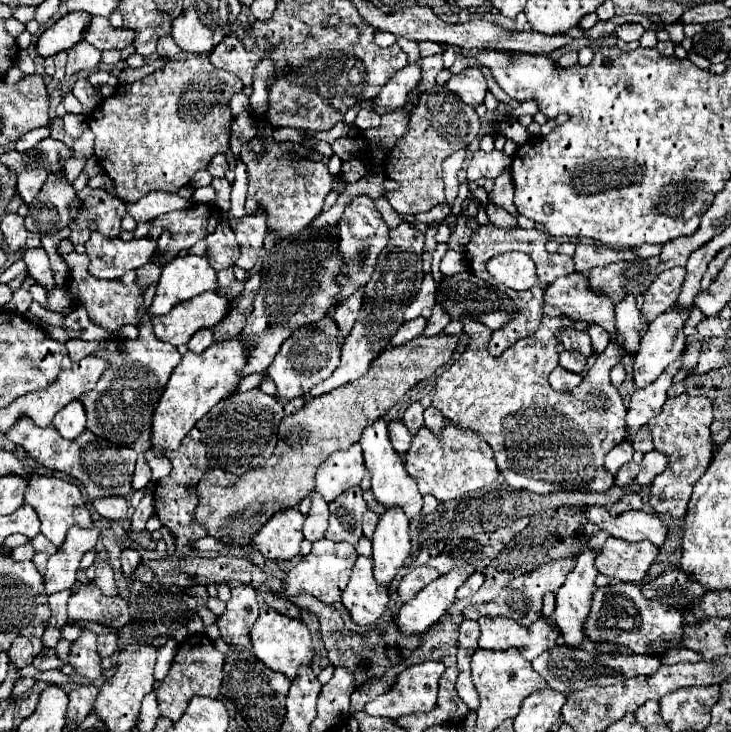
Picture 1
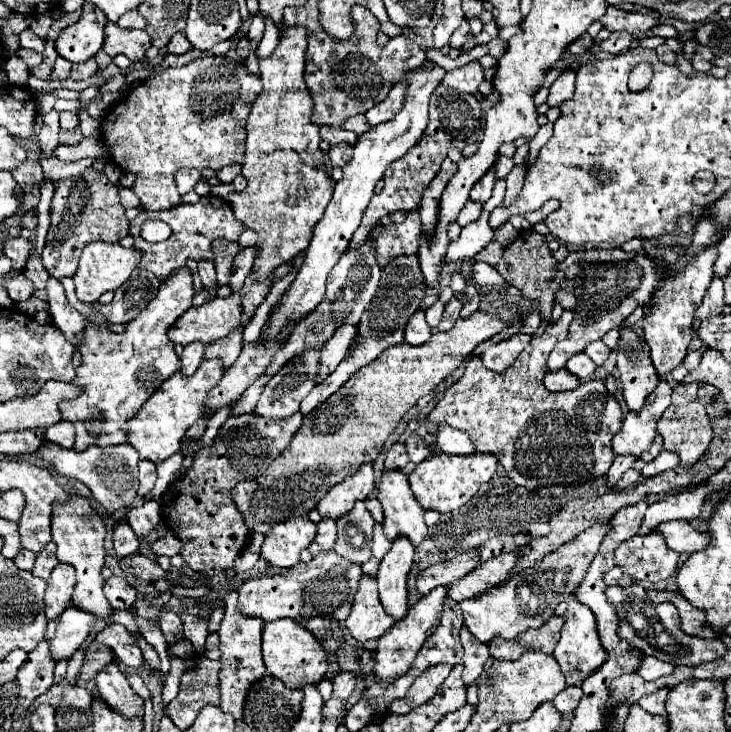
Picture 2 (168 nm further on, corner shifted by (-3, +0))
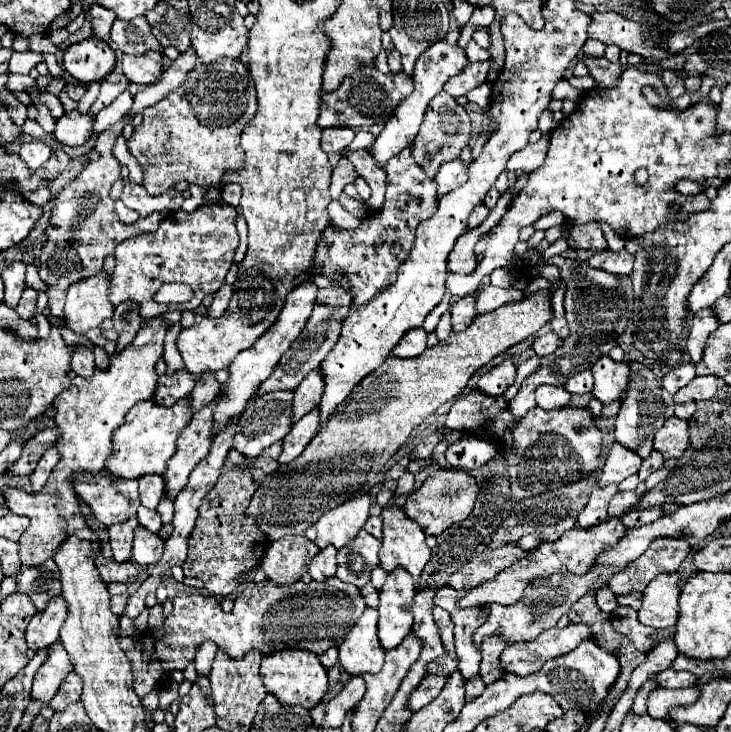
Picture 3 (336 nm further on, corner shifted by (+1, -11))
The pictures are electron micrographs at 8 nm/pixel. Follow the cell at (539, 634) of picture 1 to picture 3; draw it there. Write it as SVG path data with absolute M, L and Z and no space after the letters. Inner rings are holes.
M569 625L565 629L553 627L529 643L509 645L501 655L501 665L509 673L525 677L539 671L545 661L567 655L583 641L595 641L587 625Z

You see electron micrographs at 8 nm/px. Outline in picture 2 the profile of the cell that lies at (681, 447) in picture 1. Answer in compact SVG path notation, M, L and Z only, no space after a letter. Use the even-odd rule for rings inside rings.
M701 400L669 406L657 424L657 432L665 442L665 450L677 452L681 466L695 464L707 452L713 438L713 428Z

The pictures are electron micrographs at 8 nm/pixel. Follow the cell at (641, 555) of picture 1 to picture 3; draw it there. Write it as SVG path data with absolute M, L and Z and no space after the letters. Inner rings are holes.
M661 537L651 543L651 547L635 561L631 561L621 575L615 575L609 581L613 593L631 593L645 591L649 581L659 573L673 573L679 569L683 559L691 553L691 545L683 539Z

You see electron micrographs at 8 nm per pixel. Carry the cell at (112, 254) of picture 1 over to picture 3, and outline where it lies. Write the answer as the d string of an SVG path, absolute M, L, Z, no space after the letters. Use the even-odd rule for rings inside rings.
M105 273L73 283L67 291L63 307L65 325L73 333L83 335L93 327L99 327L103 319L113 317L113 305L107 299L107 291L109 275Z

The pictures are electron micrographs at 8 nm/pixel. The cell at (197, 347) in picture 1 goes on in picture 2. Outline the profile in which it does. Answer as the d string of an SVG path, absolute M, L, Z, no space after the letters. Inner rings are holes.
M203 342L187 344L187 346L185 346L185 352L181 354L181 360L183 360L181 372L193 374L193 372L199 368L199 364L203 362L203 356L205 356L205 344L203 344Z

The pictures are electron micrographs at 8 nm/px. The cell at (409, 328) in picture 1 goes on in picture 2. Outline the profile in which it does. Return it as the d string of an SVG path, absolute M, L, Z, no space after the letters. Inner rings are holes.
M417 310L405 328L405 342L411 346L421 346L423 342L427 342L431 338L431 334L433 334L433 330L425 322L425 314L421 310Z

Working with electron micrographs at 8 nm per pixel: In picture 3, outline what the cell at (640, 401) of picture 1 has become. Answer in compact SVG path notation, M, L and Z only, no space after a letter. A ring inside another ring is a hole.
M613 443L609 459L601 471L601 479L597 481L599 487L607 487L607 485L619 485L625 477L635 475L641 467L641 459L637 459L637 455L633 455L633 451L627 451L625 447Z

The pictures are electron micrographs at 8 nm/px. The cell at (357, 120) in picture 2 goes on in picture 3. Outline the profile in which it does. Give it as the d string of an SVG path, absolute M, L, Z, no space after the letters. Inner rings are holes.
M323 129L321 149L325 153L341 153L351 141L355 133L351 129Z

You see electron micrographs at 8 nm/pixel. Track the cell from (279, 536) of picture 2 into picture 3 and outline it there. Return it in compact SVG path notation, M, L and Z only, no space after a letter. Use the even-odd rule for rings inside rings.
M303 535L271 541L261 559L261 569L273 583L291 585L307 573L307 565L317 553L319 547Z

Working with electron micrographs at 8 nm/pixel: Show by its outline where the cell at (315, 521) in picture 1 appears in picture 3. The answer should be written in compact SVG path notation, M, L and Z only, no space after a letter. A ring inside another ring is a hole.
M325 547L325 549L319 551L319 555L315 555L311 559L309 575L311 575L313 581L325 581L325 579L335 575L335 569L337 569L335 555L337 555L335 547Z

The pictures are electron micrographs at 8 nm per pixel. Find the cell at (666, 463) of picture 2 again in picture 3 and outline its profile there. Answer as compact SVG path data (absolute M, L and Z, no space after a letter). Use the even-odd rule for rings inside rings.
M661 467L661 469L653 471L653 473L649 475L649 479L645 481L645 487L647 487L647 489L653 489L657 483L665 481L665 479L667 479L667 475L669 475L669 469L667 469L667 467Z

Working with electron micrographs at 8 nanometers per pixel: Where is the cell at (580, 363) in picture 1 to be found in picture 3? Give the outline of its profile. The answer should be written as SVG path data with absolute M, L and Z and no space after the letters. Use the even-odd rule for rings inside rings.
M591 371L575 373L575 375L565 383L565 389L567 389L569 393L591 393L591 391L593 391L593 375L591 375Z

